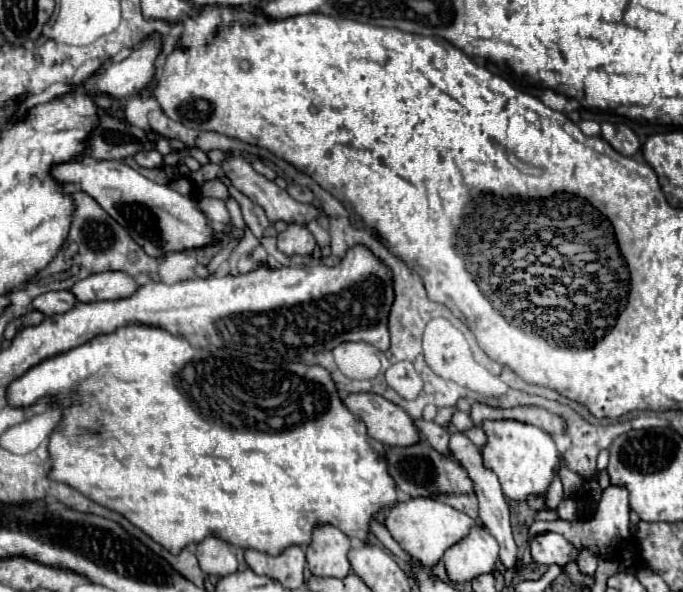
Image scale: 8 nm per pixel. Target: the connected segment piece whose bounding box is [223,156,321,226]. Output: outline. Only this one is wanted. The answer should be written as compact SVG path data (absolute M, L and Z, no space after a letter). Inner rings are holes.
M239 156L239 158L229 158L229 160L225 160L225 162L223 162L223 172L225 172L225 176L231 180L231 184L233 184L239 192L243 192L247 198L251 198L255 204L259 204L259 206L265 210L265 214L267 214L267 218L269 218L271 224L275 224L277 220L283 220L285 224L307 226L311 220L315 220L315 218L321 214L321 210L313 208L311 204L301 204L301 202L293 200L293 198L291 198L285 190L281 190L275 182L271 182L271 180L267 180L265 176L257 174L257 172L251 168L251 164L249 164L247 160L243 160L241 156Z

